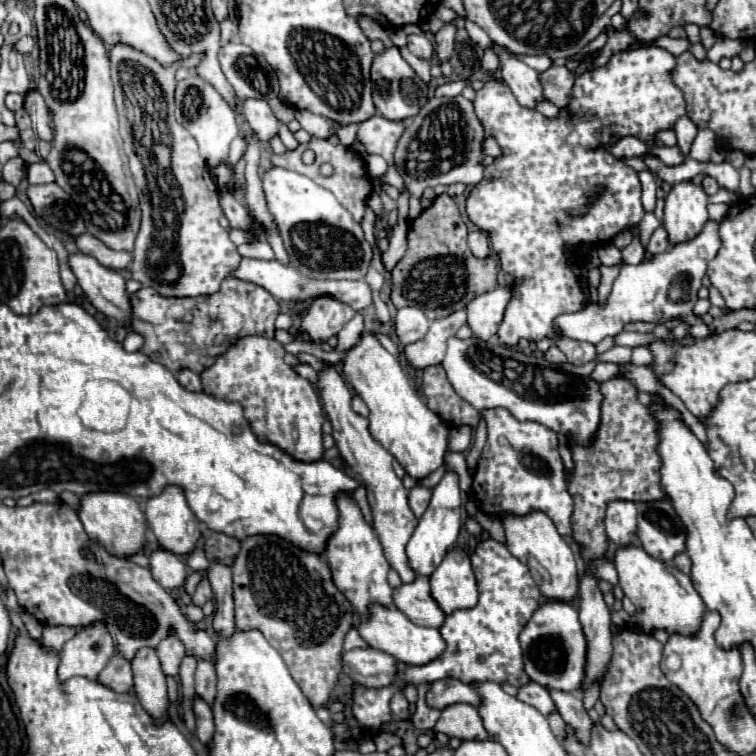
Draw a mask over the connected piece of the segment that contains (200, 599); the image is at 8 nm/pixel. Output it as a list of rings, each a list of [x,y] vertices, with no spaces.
[[[203,574],[201,582],[199,582],[197,590],[195,590],[195,594],[191,596],[191,600],[193,600],[193,604],[195,604],[195,606],[203,606],[203,604],[205,604],[207,600],[211,600],[211,598],[213,598],[213,592],[211,592],[211,584],[209,584],[207,576]]]

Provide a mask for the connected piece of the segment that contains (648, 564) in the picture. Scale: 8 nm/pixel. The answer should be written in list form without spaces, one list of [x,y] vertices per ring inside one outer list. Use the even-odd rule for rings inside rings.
[[[621,546],[615,552],[613,564],[619,574],[619,586],[623,588],[625,596],[637,606],[637,614],[633,622],[639,630],[651,632],[651,628],[663,628],[669,634],[681,632],[691,634],[699,628],[703,618],[703,600],[691,584],[691,578],[679,572],[673,564],[665,564],[661,560],[651,558],[641,546]]]

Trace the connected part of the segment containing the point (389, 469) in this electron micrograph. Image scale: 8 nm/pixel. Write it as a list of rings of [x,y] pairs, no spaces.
[[[331,364],[323,366],[317,372],[317,376],[319,376],[319,380],[317,380],[319,398],[323,404],[323,410],[327,412],[327,418],[333,426],[335,444],[339,448],[339,454],[347,460],[351,470],[359,476],[361,484],[367,488],[367,500],[369,500],[369,506],[373,512],[373,526],[375,526],[379,542],[383,544],[385,556],[387,556],[391,568],[399,572],[403,582],[413,582],[415,572],[409,568],[407,556],[405,556],[405,544],[409,542],[409,538],[417,526],[417,518],[407,502],[409,490],[403,486],[401,478],[397,478],[397,474],[393,472],[393,456],[369,432],[369,420],[359,416],[351,408],[353,394],[347,388],[341,374],[335,370],[335,366],[331,366]]]

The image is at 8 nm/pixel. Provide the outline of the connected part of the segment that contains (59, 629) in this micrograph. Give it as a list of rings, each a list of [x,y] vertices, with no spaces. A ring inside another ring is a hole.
[[[49,626],[45,632],[47,632],[47,636],[43,638],[45,644],[47,644],[47,646],[51,644],[51,648],[61,650],[63,644],[75,636],[77,628],[75,628],[75,626],[67,626],[67,628],[65,628],[65,626]]]

